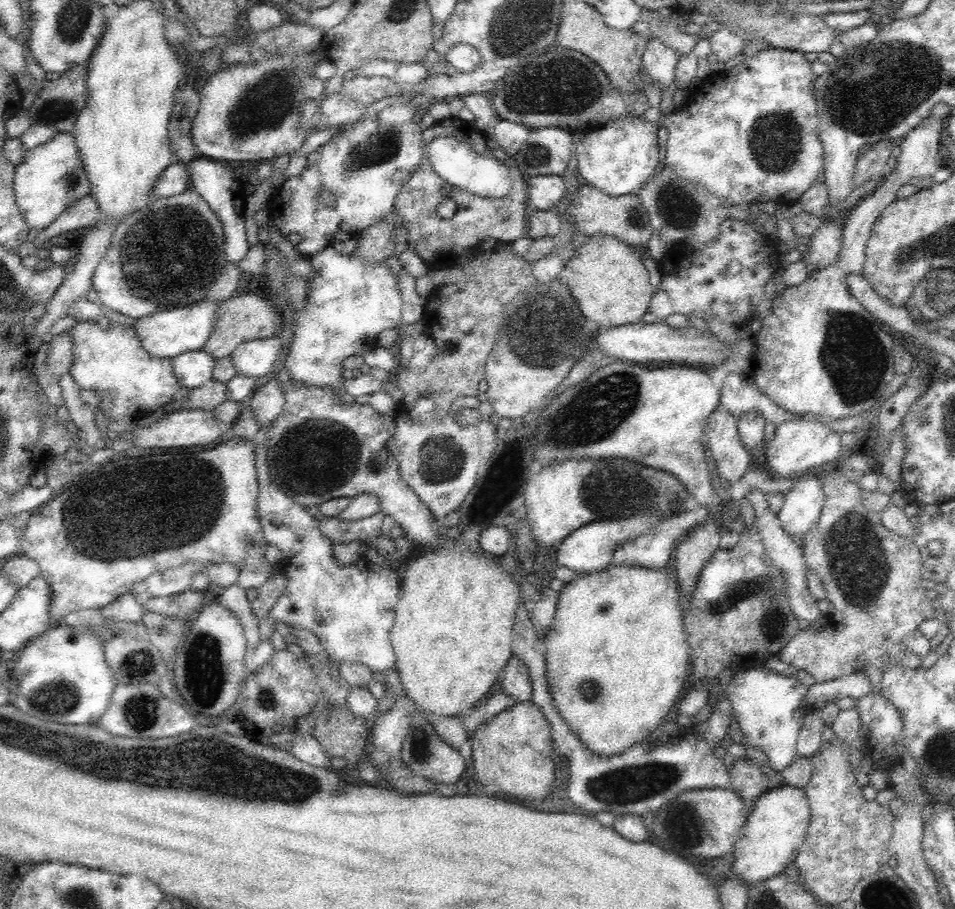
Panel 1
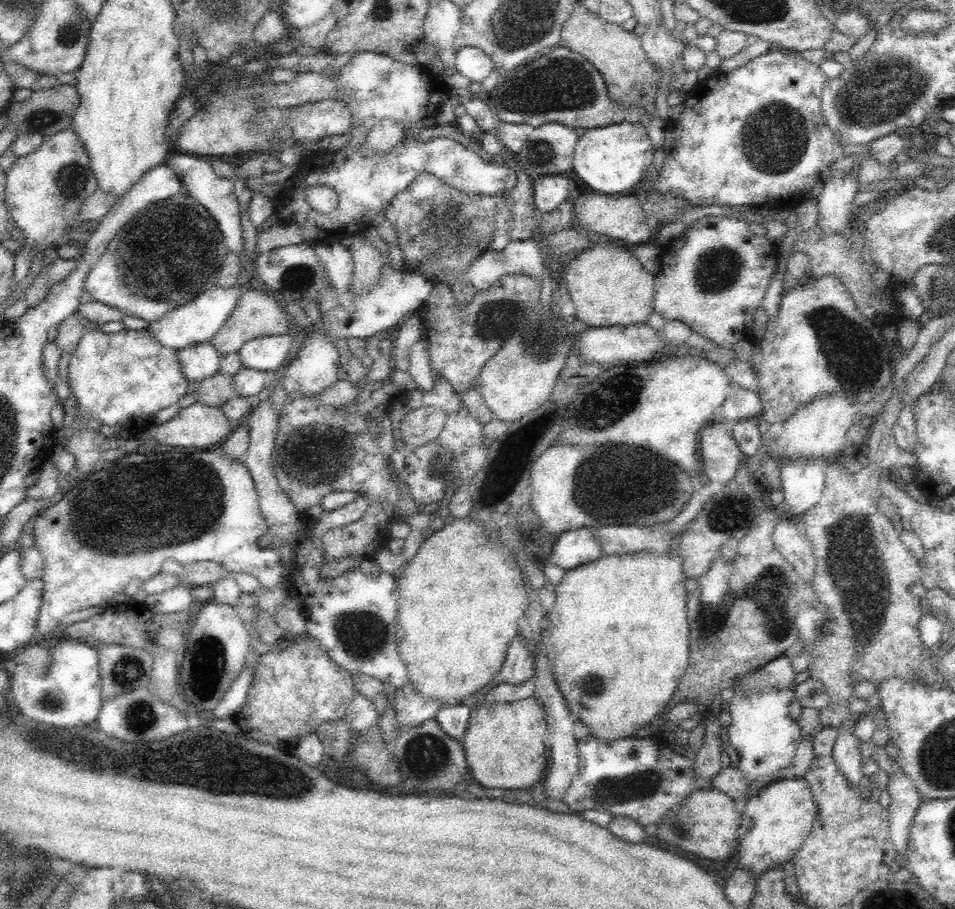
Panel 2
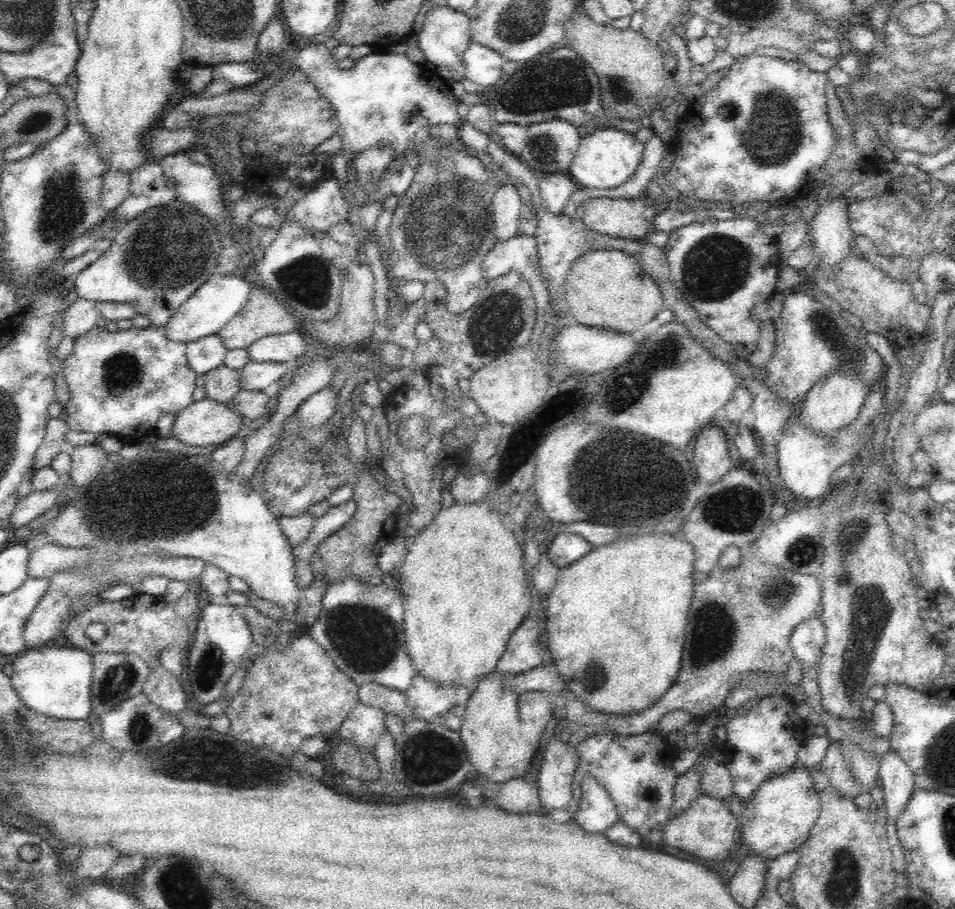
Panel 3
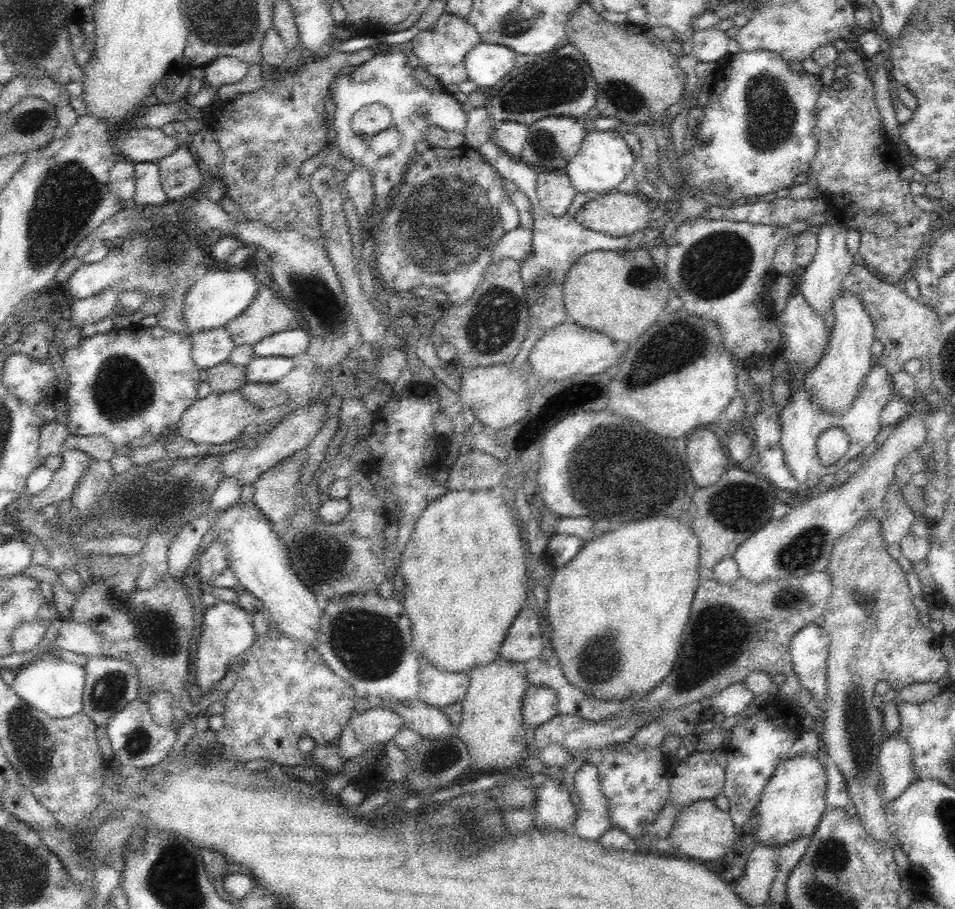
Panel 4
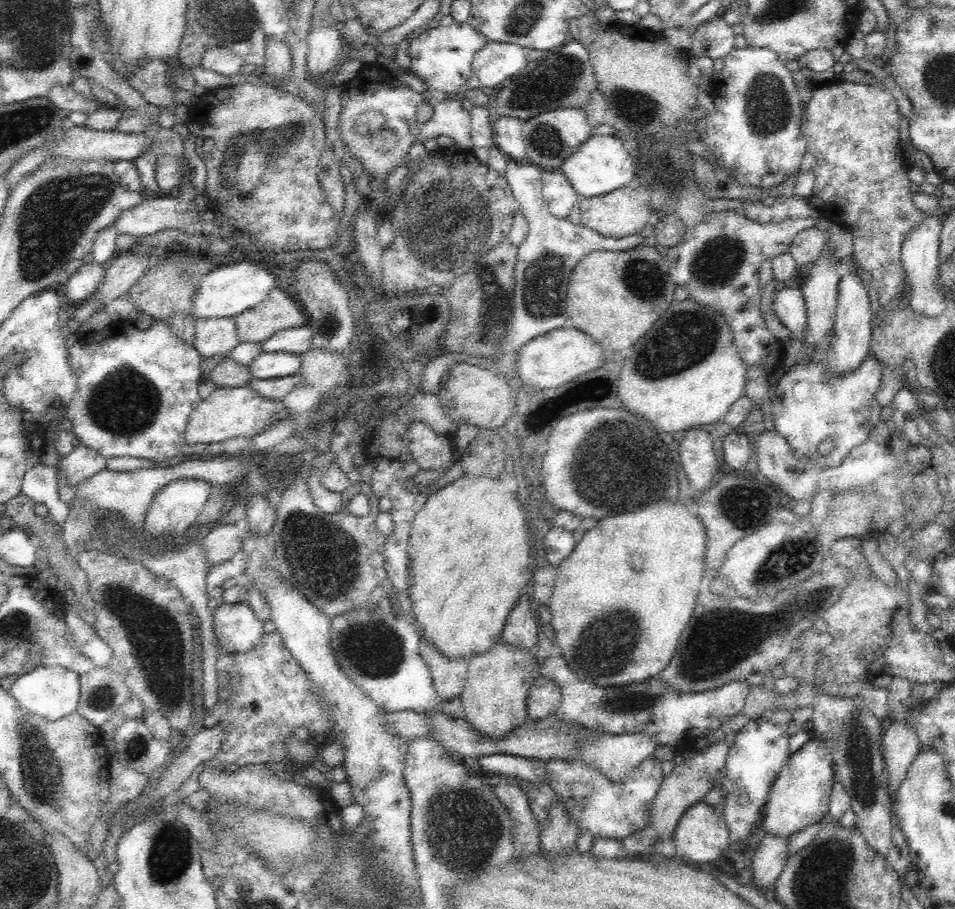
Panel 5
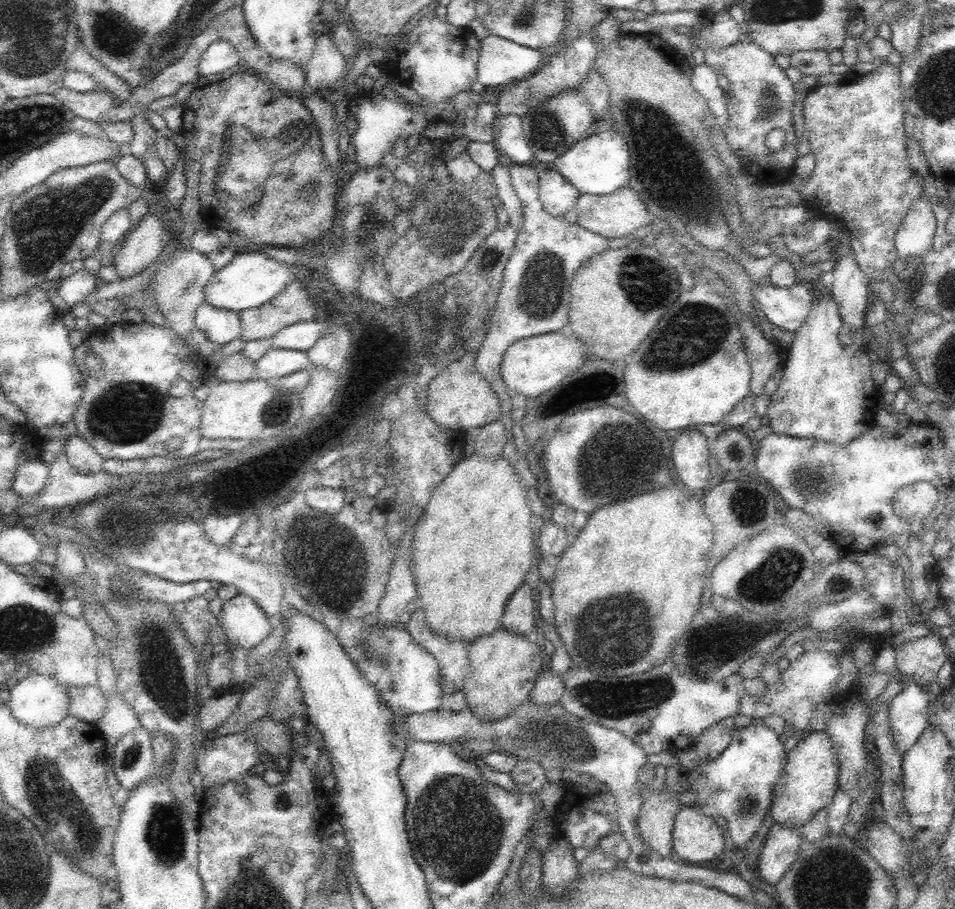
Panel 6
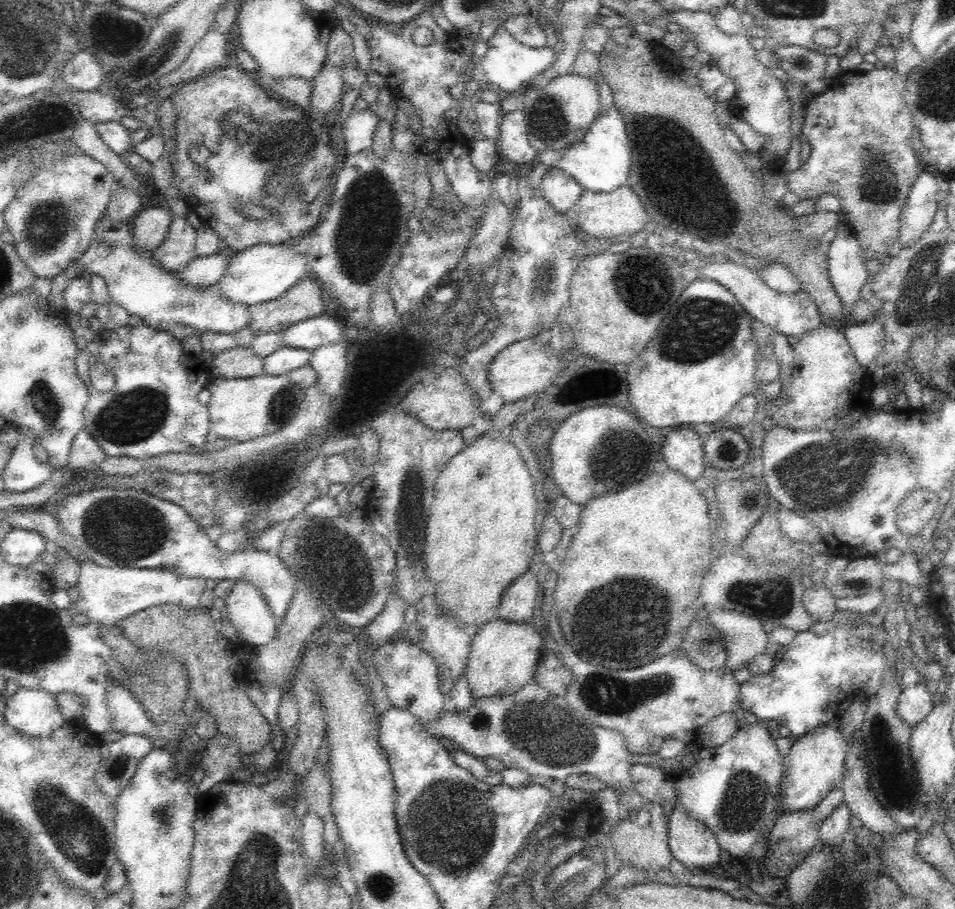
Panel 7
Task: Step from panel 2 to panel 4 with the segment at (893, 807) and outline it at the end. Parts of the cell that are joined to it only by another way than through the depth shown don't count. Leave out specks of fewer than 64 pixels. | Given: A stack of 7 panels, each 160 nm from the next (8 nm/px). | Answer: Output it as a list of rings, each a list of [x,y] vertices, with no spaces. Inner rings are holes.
[[[889,733],[879,752],[880,793],[886,803],[896,800],[917,776],[912,770],[912,749],[896,733]]]

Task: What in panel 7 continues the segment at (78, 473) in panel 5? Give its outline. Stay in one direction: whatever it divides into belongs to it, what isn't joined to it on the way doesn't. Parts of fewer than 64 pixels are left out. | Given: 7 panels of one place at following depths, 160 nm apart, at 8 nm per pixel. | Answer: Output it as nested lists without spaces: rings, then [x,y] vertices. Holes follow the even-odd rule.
[[[82,430],[74,436],[68,466],[75,472],[82,474],[98,469],[106,458],[98,442],[88,432]]]

